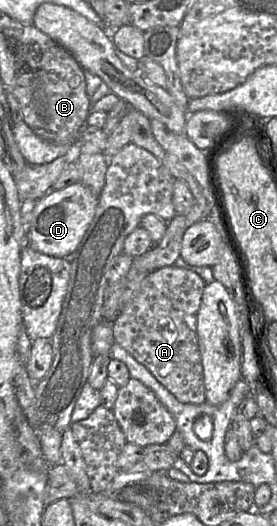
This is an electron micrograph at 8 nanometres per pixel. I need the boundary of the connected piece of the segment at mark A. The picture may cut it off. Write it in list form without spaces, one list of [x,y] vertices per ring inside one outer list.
[[[175,265],[159,268],[143,279],[138,294],[112,323],[114,341],[184,404],[205,402],[203,367],[197,342],[197,312],[205,286],[203,279],[191,270]]]

